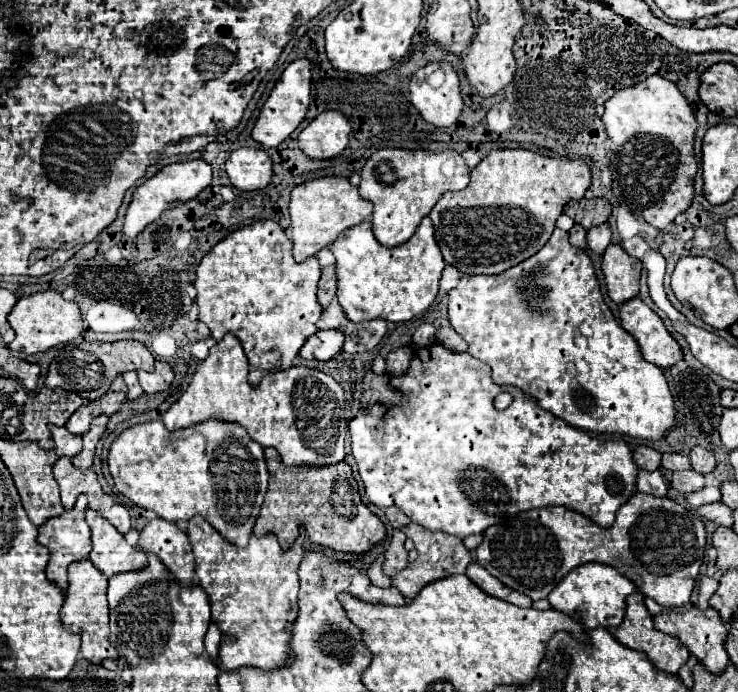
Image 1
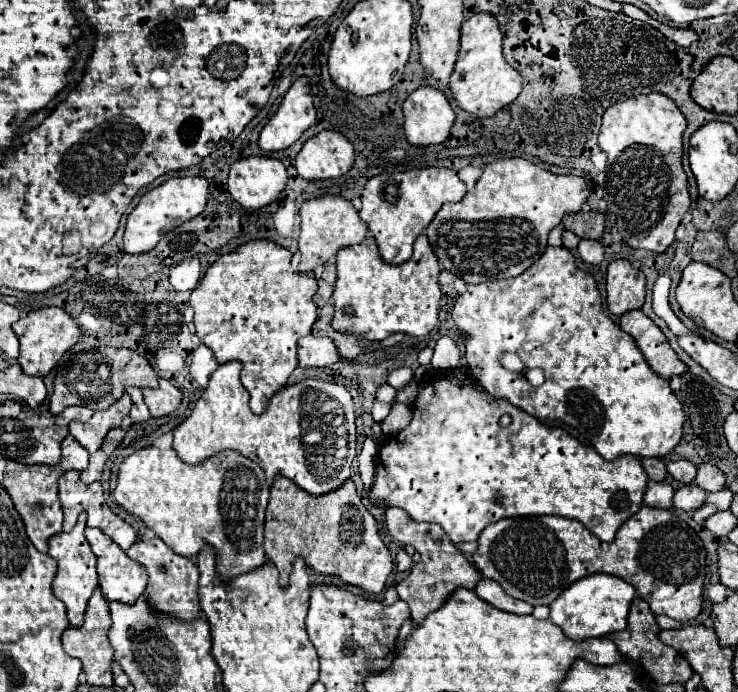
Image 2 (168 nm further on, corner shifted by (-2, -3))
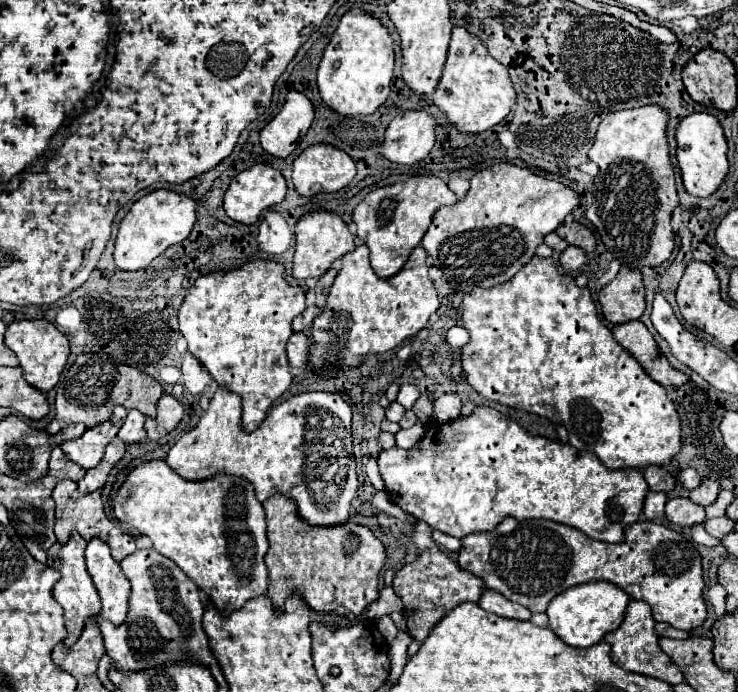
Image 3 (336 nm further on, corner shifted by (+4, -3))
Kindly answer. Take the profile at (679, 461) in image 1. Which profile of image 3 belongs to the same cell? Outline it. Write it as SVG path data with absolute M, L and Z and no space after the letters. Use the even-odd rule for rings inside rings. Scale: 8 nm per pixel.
M683 469L679 473L679 483L685 487L685 489L695 489L701 485L701 475L695 471L695 469Z

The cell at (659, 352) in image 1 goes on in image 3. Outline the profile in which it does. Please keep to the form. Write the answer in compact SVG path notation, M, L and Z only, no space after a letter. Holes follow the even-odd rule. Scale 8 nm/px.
M629 321L625 325L613 327L615 341L631 353L639 365L647 371L647 375L657 381L663 387L681 387L689 383L689 377L669 365L663 353L659 353L659 347L653 339L653 335L647 331L647 327L641 321Z

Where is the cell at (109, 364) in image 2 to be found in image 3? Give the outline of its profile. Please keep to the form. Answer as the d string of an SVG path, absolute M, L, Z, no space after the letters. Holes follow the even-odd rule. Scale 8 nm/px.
M79 355L73 365L65 367L57 383L57 399L55 399L55 417L47 425L49 435L57 435L71 423L83 423L87 429L97 427L97 423L105 423L113 413L113 407L123 405L125 409L137 409L145 417L155 415L155 405L163 395L163 387L143 371L137 371L127 365L111 365L105 363L95 355Z

